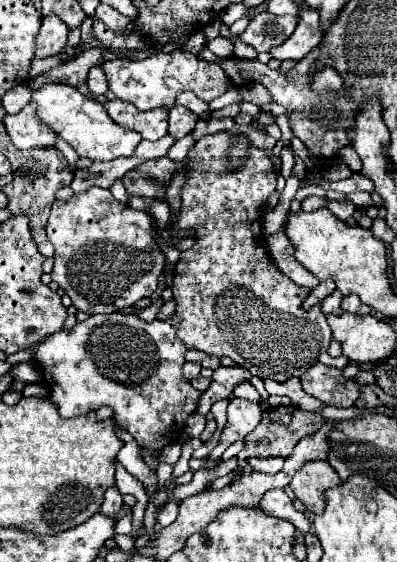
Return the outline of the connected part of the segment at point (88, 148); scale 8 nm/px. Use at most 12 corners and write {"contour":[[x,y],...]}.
{"contour":[[67,84],[33,92],[39,120],[93,162],[129,158],[141,134]]}

